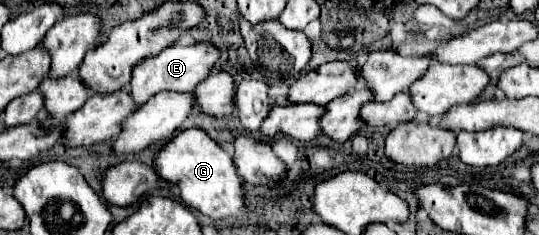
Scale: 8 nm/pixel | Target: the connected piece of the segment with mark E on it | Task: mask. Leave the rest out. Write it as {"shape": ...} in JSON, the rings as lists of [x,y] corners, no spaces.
{"shape":[[[191,44],[191,46],[169,46],[161,54],[153,58],[141,60],[133,66],[133,78],[129,82],[129,94],[133,96],[135,104],[145,104],[153,94],[161,90],[169,92],[193,92],[193,88],[207,78],[211,68],[219,58],[219,50],[211,44]]]}

